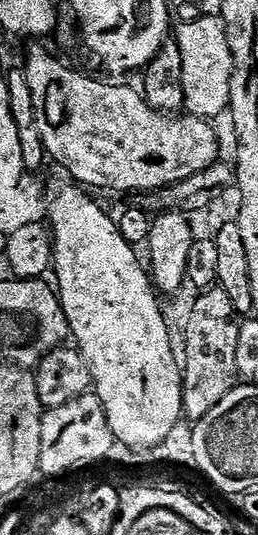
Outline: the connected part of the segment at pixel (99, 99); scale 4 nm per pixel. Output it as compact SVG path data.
M36 50L28 58L28 63L22 66L26 81L30 86L30 93L33 97L34 116L37 118L38 132L41 133L42 144L45 146L47 157L58 165L65 166L74 177L77 183L85 187L97 186L100 190L117 190L120 194L137 194L143 196L153 190L160 190L163 186L173 186L176 182L186 180L206 168L210 168L221 157L220 142L216 139L216 130L211 121L203 118L193 118L191 116L169 116L167 113L150 108L150 104L144 99L143 93L139 89L131 90L128 86L111 86L108 82L99 82L96 78L87 78L84 74L79 74L76 70L71 70L68 66L63 66L52 54L47 54L44 50Z

